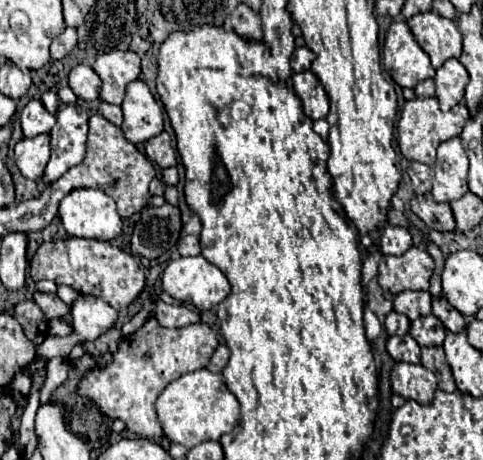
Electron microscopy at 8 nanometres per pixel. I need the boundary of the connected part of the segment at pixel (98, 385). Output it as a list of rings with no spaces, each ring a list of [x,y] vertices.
[[[149,316],[137,332],[121,340],[109,364],[103,368],[91,368],[83,374],[77,384],[77,396],[93,400],[109,418],[123,420],[127,430],[135,436],[161,442],[163,430],[155,414],[157,396],[181,374],[201,370],[217,346],[219,342],[211,328],[201,322],[179,330],[167,330],[153,316]]]

